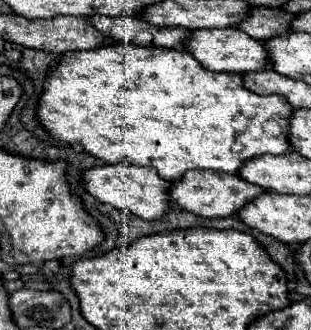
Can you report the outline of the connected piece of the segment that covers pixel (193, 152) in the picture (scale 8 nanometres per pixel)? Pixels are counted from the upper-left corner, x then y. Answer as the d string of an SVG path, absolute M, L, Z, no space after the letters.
M108 44L96 50L84 50L84 52L72 52L72 54L64 54L64 58L60 60L60 64L48 74L46 82L44 82L44 94L40 98L40 106L38 106L38 118L42 122L42 126L46 126L46 130L58 138L64 140L68 144L82 144L84 150L108 164L134 164L134 166L154 166L162 178L170 180L170 182L178 182L188 170L218 170L218 172L230 172L230 174L238 174L238 170L252 158L258 158L262 154L290 154L294 152L294 146L288 140L288 130L290 130L290 120L294 114L294 106L290 106L288 100L278 98L276 94L272 96L260 96L256 92L250 92L244 86L242 76L236 74L218 74L212 72L204 66L200 66L200 62L186 50L172 50L172 48L144 48L144 46L136 46L136 44Z

